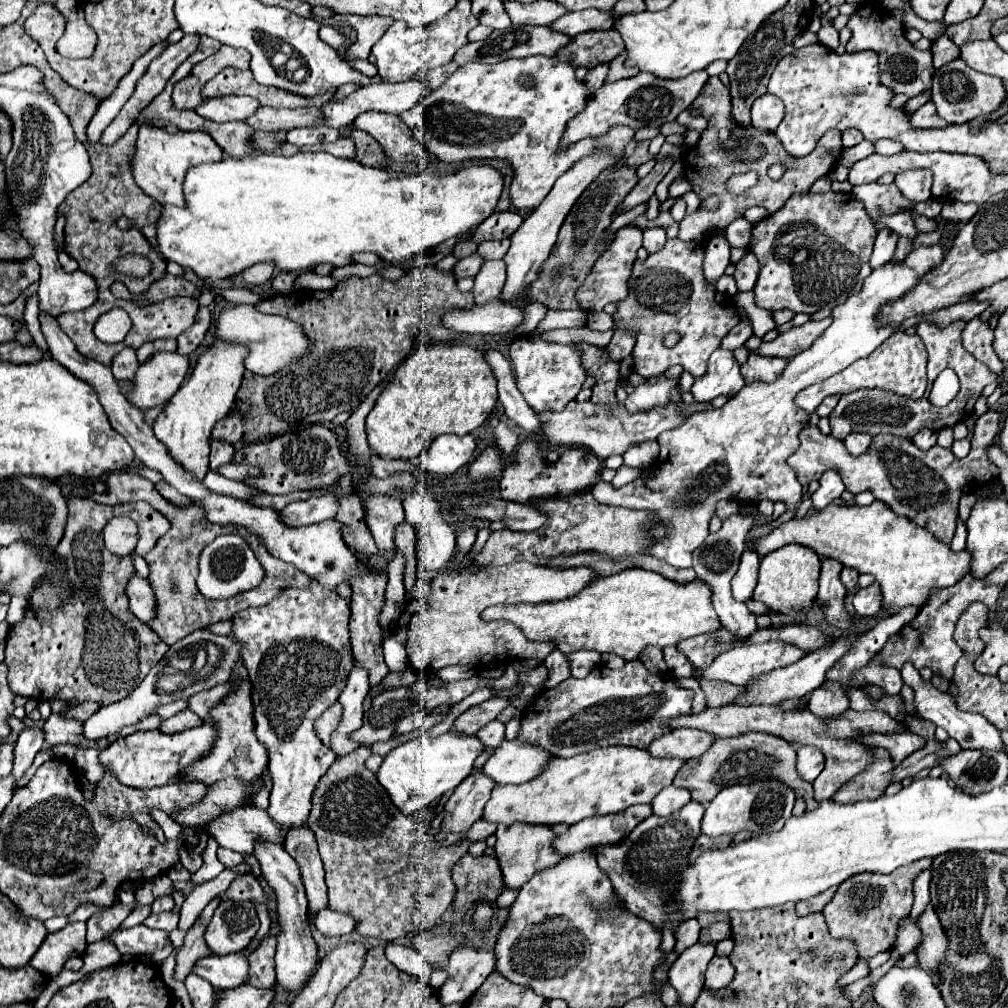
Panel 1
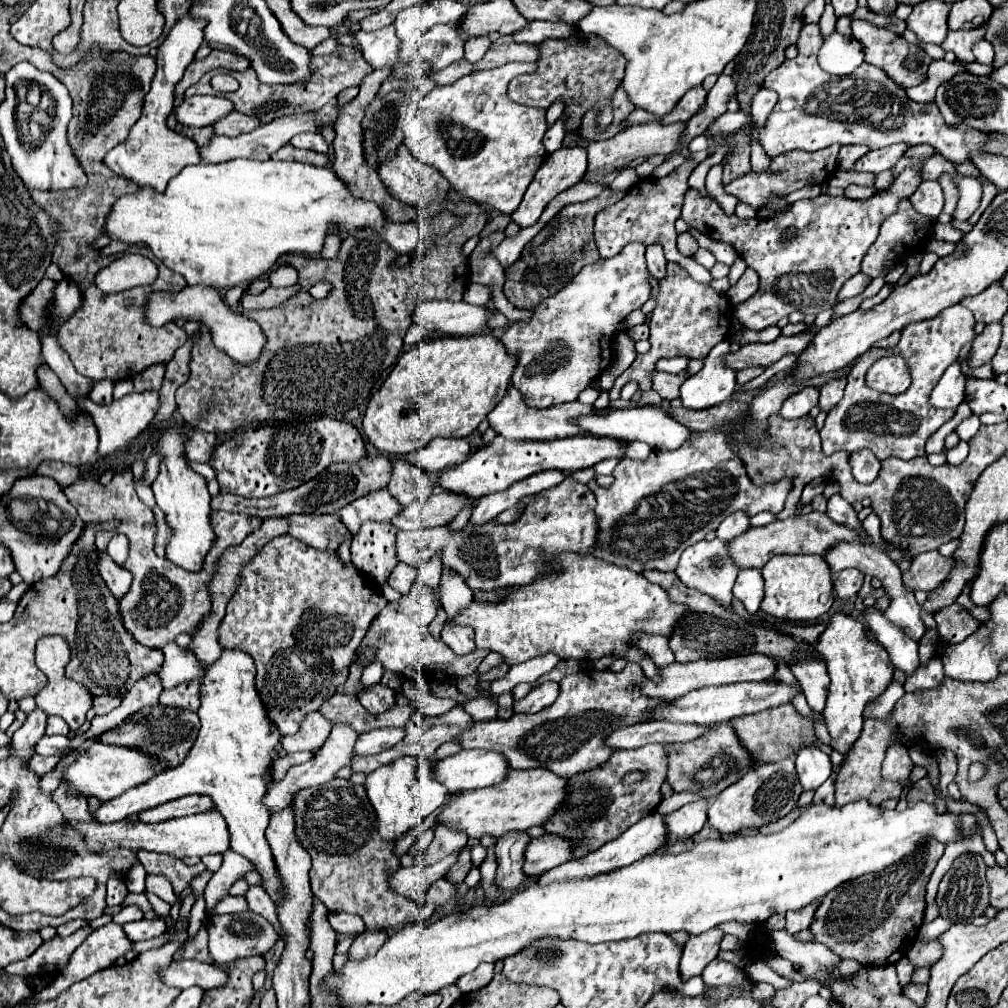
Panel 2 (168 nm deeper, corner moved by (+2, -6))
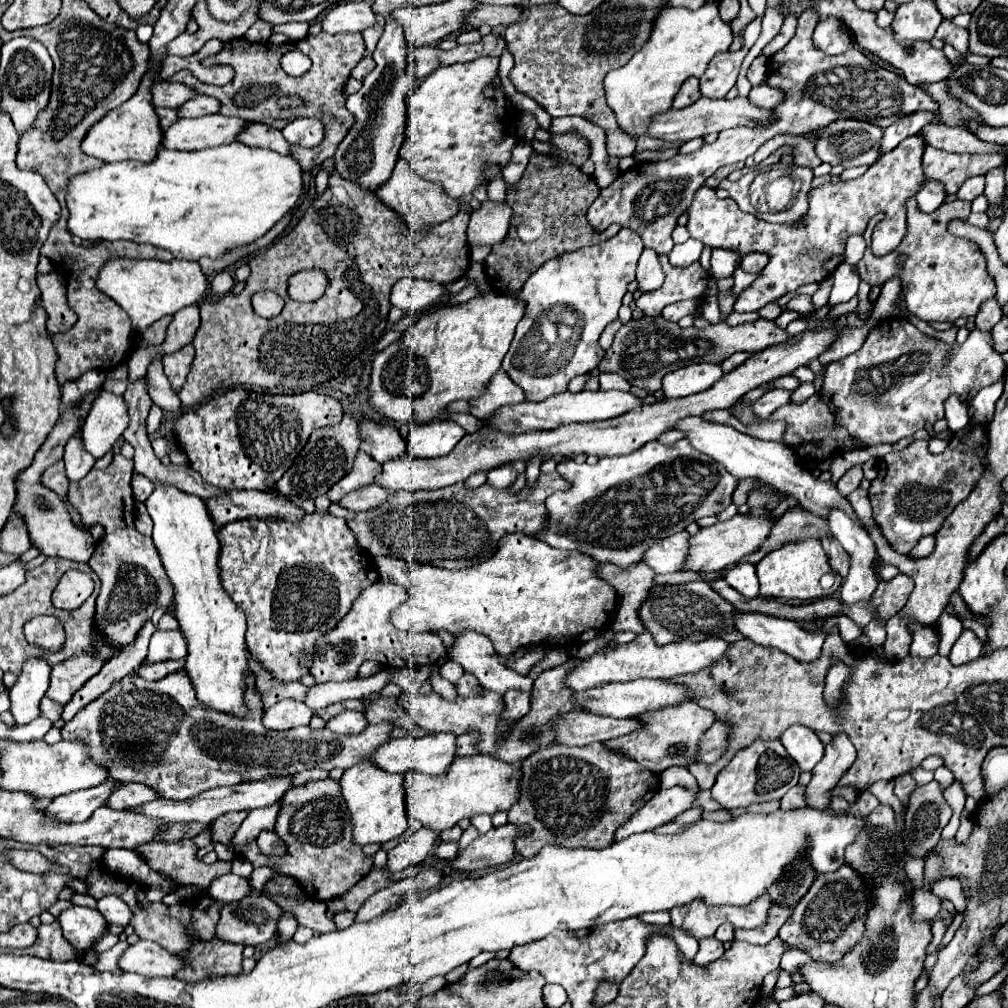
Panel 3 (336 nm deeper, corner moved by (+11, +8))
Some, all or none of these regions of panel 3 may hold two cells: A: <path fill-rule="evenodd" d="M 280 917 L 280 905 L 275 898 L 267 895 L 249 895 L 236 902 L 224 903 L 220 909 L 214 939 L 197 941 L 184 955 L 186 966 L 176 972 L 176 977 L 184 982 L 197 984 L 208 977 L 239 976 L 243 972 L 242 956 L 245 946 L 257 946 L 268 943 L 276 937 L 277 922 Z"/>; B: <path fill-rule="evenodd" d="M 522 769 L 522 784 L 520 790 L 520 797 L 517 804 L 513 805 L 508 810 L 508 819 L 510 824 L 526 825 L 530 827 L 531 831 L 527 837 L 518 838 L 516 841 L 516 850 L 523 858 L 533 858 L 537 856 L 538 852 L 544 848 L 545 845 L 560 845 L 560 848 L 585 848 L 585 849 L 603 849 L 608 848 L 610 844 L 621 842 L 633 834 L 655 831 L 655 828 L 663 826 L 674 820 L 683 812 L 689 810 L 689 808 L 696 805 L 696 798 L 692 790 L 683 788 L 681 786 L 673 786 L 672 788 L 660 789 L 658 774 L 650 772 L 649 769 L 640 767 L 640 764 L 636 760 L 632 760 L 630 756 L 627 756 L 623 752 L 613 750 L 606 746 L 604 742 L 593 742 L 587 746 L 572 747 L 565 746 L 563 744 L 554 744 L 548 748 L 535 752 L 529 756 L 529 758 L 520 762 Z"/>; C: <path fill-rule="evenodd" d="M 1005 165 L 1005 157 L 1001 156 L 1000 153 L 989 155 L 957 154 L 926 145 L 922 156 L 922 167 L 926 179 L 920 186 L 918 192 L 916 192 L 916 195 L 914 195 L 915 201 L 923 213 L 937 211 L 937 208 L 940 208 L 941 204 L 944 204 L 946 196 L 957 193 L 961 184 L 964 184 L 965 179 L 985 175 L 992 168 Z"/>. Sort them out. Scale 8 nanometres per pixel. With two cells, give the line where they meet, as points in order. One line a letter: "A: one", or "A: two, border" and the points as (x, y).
A: two, border (214, 939), (218, 938), (230, 943), (239, 943), (243, 947)
B: two, border (659, 788), (614, 831), (614, 842)
C: two, border (926, 179), (940, 181), (948, 194)

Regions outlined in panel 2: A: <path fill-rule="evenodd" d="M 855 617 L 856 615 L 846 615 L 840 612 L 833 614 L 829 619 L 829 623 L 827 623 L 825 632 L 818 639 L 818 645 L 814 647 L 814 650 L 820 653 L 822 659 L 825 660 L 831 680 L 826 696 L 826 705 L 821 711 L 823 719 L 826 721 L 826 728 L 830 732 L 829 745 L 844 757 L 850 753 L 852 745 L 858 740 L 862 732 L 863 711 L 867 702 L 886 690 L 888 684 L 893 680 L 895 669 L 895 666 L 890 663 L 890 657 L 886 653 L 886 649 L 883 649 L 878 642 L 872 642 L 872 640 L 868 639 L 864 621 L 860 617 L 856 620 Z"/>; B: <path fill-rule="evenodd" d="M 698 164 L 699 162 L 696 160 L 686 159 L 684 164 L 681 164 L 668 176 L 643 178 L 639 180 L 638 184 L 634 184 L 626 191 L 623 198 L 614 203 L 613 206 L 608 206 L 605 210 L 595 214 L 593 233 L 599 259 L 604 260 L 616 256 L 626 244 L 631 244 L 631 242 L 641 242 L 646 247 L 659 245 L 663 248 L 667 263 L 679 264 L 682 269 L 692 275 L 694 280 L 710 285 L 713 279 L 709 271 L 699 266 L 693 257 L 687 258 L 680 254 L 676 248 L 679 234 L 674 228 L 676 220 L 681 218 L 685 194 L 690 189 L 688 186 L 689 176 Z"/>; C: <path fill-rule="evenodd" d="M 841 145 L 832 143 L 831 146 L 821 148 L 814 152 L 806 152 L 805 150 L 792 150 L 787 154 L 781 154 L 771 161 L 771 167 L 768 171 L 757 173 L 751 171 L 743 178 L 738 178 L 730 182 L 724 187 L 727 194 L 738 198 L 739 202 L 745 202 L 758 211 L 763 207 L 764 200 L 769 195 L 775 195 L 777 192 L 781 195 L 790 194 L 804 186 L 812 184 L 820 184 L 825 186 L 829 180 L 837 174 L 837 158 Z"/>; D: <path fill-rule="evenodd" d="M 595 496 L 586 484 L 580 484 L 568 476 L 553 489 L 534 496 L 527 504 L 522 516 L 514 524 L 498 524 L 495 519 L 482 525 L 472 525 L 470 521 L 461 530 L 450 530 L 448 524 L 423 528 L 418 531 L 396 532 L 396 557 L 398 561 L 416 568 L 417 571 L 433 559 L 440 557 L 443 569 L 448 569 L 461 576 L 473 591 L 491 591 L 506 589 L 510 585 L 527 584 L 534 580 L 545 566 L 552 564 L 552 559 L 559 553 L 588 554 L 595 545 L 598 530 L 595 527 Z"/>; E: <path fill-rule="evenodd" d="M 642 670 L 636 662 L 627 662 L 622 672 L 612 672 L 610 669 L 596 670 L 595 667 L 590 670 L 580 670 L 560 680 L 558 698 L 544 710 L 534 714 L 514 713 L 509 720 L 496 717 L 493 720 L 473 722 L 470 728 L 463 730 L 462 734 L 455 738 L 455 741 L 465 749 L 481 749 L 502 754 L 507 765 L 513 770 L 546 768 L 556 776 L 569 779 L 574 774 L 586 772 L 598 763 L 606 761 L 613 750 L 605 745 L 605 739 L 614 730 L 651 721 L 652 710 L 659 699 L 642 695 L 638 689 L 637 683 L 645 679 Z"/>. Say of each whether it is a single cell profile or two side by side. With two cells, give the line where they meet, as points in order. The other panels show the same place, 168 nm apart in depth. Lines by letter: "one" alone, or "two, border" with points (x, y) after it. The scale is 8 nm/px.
A: one
B: one
C: one
D: one
E: one

